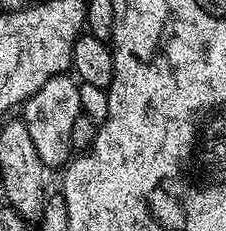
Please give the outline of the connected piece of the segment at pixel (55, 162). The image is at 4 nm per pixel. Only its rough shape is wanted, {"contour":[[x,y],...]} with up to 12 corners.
{"contour":[[73,75],[53,76],[21,105],[48,170],[72,159],[83,115]]}

